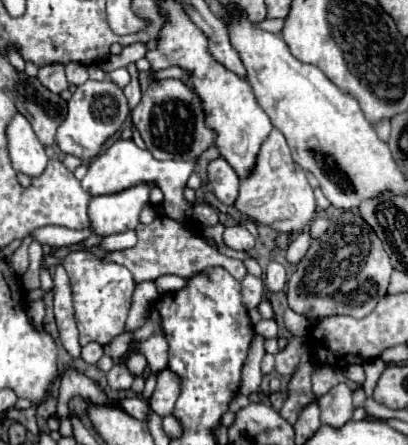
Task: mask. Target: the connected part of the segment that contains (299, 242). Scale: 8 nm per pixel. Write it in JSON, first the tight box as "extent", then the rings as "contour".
{"extent":[287,230,313,264],"contour":[[[309,230],[297,234],[297,236],[293,238],[293,242],[289,244],[289,248],[287,248],[287,260],[293,262],[293,264],[297,264],[297,262],[305,256],[311,240],[313,240],[313,238],[311,238],[311,232],[309,232]]]}

